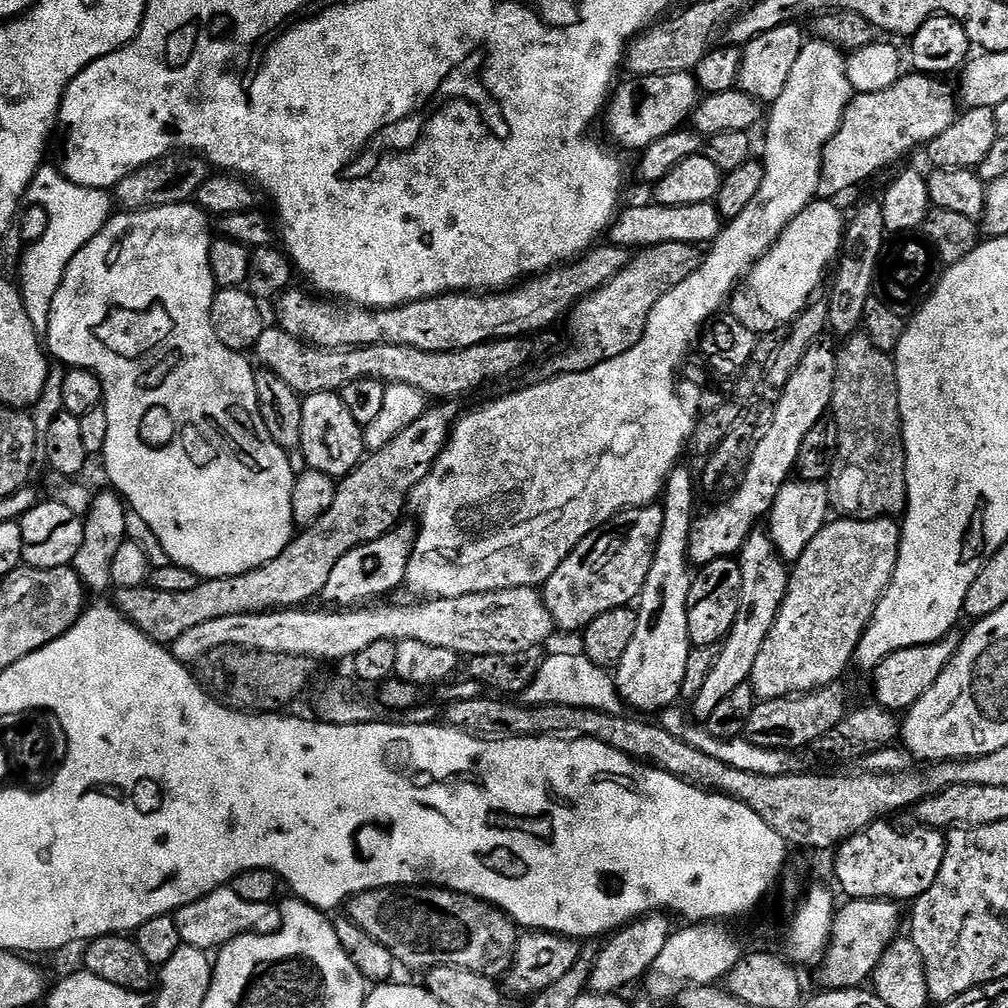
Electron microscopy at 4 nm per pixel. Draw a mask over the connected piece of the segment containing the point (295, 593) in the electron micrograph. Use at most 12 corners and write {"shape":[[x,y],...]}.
{"shape":[[440,402],[337,483],[278,558],[114,603],[170,646],[214,618],[296,610],[387,536],[462,409]]}

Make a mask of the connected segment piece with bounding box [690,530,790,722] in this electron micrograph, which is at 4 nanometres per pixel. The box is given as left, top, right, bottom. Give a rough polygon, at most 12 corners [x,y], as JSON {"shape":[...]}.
{"shape":[[767,531],[741,546],[738,618],[691,715],[707,722],[754,662],[788,593]]}

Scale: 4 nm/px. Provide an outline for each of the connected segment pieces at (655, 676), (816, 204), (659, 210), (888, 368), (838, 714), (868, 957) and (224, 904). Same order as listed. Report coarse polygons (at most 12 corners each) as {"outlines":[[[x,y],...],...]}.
{"outlines":[[[664,482],[662,534],[614,669],[621,701],[659,714],[681,699],[688,539],[698,484]],[[817,198],[748,273],[730,312],[751,332],[791,325],[844,243]],[[712,202],[626,208],[611,243],[643,250],[708,246],[720,235]],[[863,334],[835,353],[826,481],[854,520],[903,517],[895,359]],[[848,688],[760,700],[744,736],[799,753],[846,715]],[[849,899],[835,909],[825,989],[872,979],[897,939],[901,905]],[[230,886],[175,913],[184,944],[219,950],[280,928],[275,903]]]}

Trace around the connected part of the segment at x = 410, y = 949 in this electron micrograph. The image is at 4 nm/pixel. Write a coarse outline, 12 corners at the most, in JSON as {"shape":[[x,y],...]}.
{"shape":[[375,888],[346,905],[401,965],[503,977],[521,929],[476,896]]}

